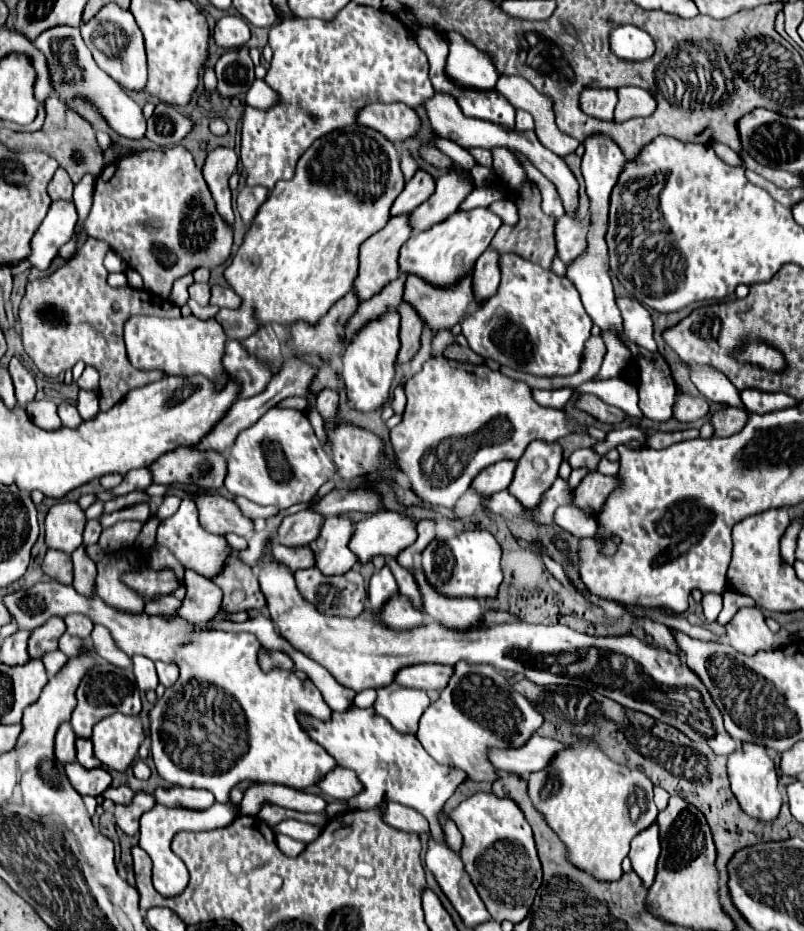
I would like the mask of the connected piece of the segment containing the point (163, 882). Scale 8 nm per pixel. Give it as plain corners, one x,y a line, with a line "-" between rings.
213,803
213,807
203,809
203,811
193,811
193,809
183,809
183,807
169,809
163,805
155,805
147,813
143,813
141,829
139,829
139,847
153,861
153,887
157,889
157,893
161,893
163,897
175,897
175,895
183,893
189,883
189,873
187,873
185,863
179,861
179,857
175,857
175,853
171,851
171,839
177,833
181,833
181,831
213,831
217,827
227,827
229,823
233,823
235,817
237,817
237,813
225,803

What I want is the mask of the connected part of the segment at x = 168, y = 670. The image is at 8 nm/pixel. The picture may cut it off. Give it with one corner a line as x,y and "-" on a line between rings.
157,661
157,663
155,663
155,669
157,669
159,683
161,683
163,687
171,687
179,678
179,669
175,664

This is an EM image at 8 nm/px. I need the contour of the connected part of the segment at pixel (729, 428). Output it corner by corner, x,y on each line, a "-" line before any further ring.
723,407
715,411
709,419
713,425
713,437
729,437
733,433
739,433
747,423
747,417
747,411
741,407

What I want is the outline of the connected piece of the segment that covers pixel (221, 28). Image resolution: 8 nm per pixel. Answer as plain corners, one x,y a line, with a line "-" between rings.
227,15
217,21
213,41
223,49
237,49
249,41
249,25
237,15

